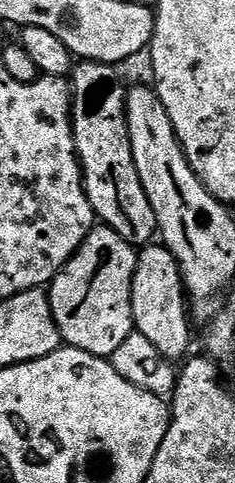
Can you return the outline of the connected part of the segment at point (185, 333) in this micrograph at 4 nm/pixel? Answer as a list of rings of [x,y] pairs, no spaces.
[[[163,245],[142,246],[131,289],[131,313],[136,334],[147,337],[147,341],[151,341],[163,357],[171,361],[184,360],[190,354],[189,346],[193,343],[189,307],[191,303],[187,298],[185,279],[181,276],[181,266],[175,256]]]

